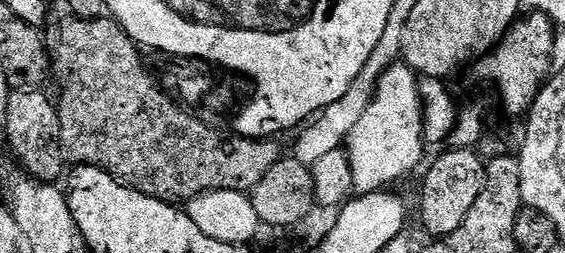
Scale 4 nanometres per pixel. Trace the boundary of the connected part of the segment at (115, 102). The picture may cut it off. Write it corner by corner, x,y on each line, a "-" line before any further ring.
66,17
63,23
59,22
57,24
57,28
58,37
52,47
52,75
55,80
58,78
59,95
58,99
56,95
56,106
58,108
62,153
67,164
80,167
95,167
104,173
108,173
113,179
117,179
118,182
126,187
130,187
133,191
143,191
148,197
159,199
165,203
185,205
191,199
200,197
209,191
240,191
249,193
254,190
256,185
260,185
260,177
264,177
264,173
268,173
268,169
272,169
272,165
276,165
278,160
283,158
284,151
277,147
277,142
268,139
246,139
243,135
237,133
227,134
228,137
225,139
216,128
209,127
206,124
209,122
205,118
199,117
193,110
183,106
181,102
175,101
173,98
170,100
162,92
161,85
150,76
149,69
142,64
143,52
138,44
134,42
132,36
114,18
76,19

